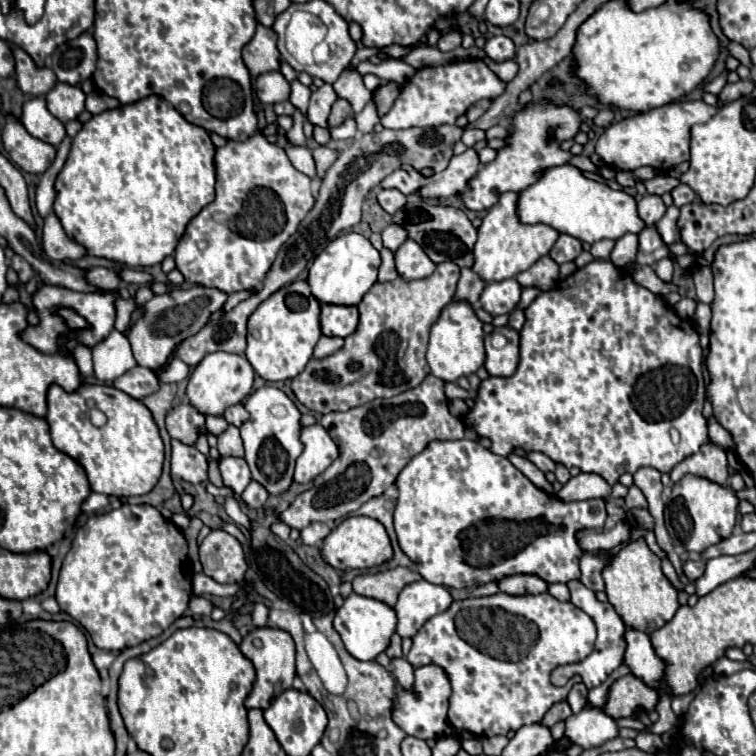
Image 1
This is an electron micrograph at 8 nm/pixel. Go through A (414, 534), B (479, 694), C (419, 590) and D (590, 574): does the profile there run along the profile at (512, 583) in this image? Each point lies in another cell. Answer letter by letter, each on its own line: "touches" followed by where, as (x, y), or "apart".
A: touches (528, 574)
B: touches (522, 594)
C: apart
D: apart

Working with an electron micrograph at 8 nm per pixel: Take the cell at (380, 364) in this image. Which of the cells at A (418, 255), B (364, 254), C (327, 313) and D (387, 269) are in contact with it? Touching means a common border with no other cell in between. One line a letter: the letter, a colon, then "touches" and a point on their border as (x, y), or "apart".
A: touches (419, 278)
B: touches (366, 293)
C: touches (357, 322)
D: touches (389, 280)

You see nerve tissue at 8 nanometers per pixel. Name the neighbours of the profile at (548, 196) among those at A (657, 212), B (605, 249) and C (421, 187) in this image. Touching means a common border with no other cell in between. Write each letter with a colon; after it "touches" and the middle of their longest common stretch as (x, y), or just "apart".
A: touches (638, 214)
B: touches (602, 239)
C: apart

